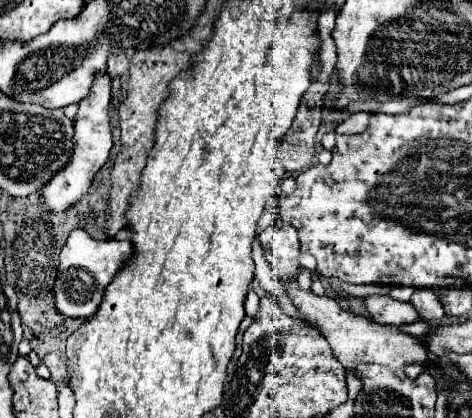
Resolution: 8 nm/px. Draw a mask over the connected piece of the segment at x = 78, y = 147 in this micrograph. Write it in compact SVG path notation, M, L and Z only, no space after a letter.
M108 73L94 75L94 83L90 87L88 97L84 97L78 103L78 113L72 121L74 123L74 151L70 153L70 163L66 163L66 167L62 167L62 171L56 171L54 179L50 179L50 183L46 183L46 189L44 189L42 205L48 207L52 213L66 211L74 203L78 203L90 189L94 173L108 159L108 153L112 149L112 131L110 131L110 123L108 123L110 93L112 93L112 85L110 85Z

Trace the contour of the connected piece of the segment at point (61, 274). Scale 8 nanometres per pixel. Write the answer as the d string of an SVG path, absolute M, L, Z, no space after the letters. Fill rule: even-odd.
M82 229L72 231L60 253L60 265L52 287L54 307L58 307L60 315L74 317L74 319L92 317L102 301L104 287L112 281L112 277L120 271L120 267L130 255L132 255L130 241L114 241L114 239L96 241Z

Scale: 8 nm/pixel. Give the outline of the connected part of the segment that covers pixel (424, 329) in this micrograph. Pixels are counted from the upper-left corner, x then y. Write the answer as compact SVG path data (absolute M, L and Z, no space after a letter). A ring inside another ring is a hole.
M423 321L400 325L399 328L402 331L418 338L423 338L430 334L430 331L432 331L432 326Z

